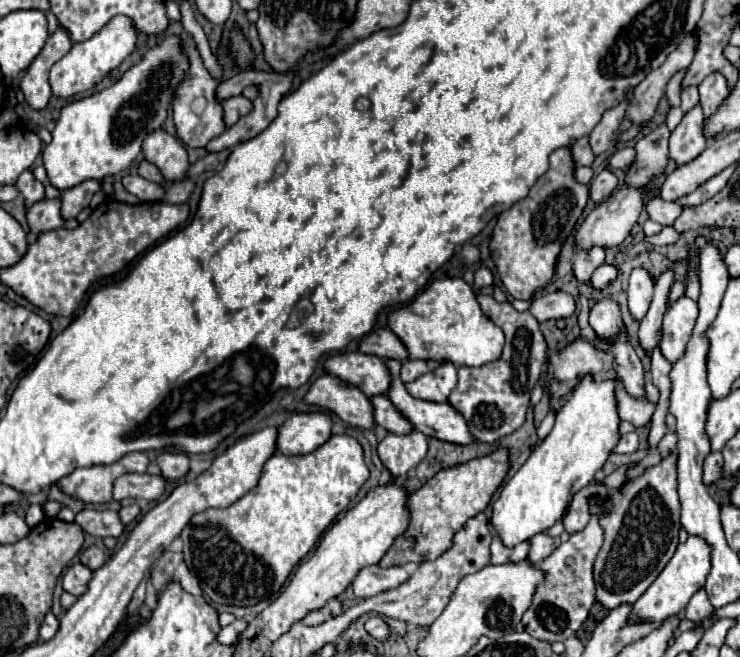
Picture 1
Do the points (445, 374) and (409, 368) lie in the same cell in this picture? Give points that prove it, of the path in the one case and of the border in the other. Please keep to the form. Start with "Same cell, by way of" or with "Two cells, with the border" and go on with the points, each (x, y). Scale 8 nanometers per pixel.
Two cells, with the border (405, 384), (411, 383), (420, 375), (424, 375), (424, 373), (435, 371), (436, 367), (441, 365), (441, 362)

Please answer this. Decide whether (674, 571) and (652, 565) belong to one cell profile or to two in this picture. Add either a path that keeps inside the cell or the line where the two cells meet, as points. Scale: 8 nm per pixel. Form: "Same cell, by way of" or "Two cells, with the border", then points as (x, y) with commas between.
Two cells, with the border (633, 604), (646, 592), (646, 589), (656, 580), (662, 569), (666, 567), (668, 561), (672, 559), (679, 542)

